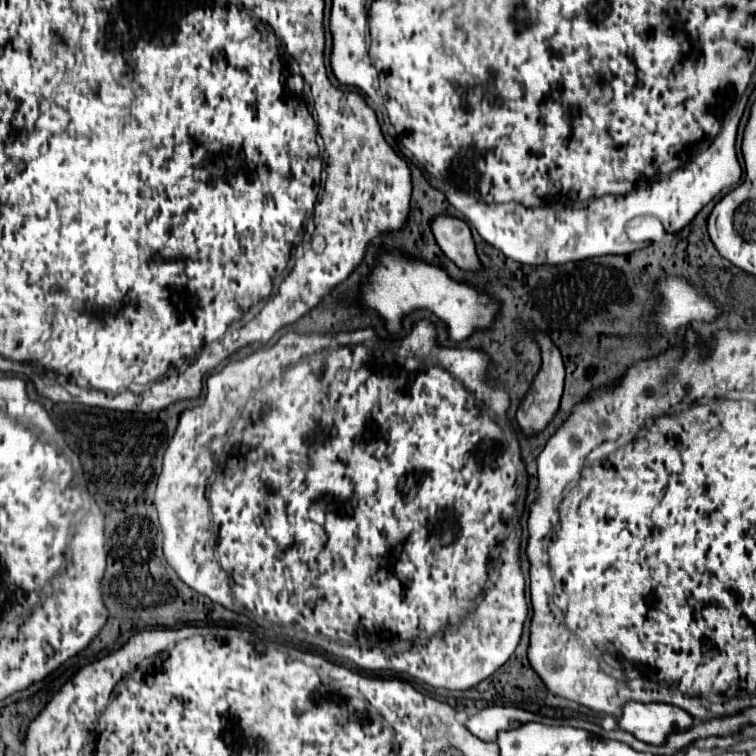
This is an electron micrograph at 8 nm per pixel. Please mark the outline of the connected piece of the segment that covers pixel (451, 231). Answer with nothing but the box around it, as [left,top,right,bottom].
[432,215,484,273]

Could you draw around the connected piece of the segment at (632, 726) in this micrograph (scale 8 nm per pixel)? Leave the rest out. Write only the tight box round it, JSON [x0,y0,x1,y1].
[618,701,692,745]

